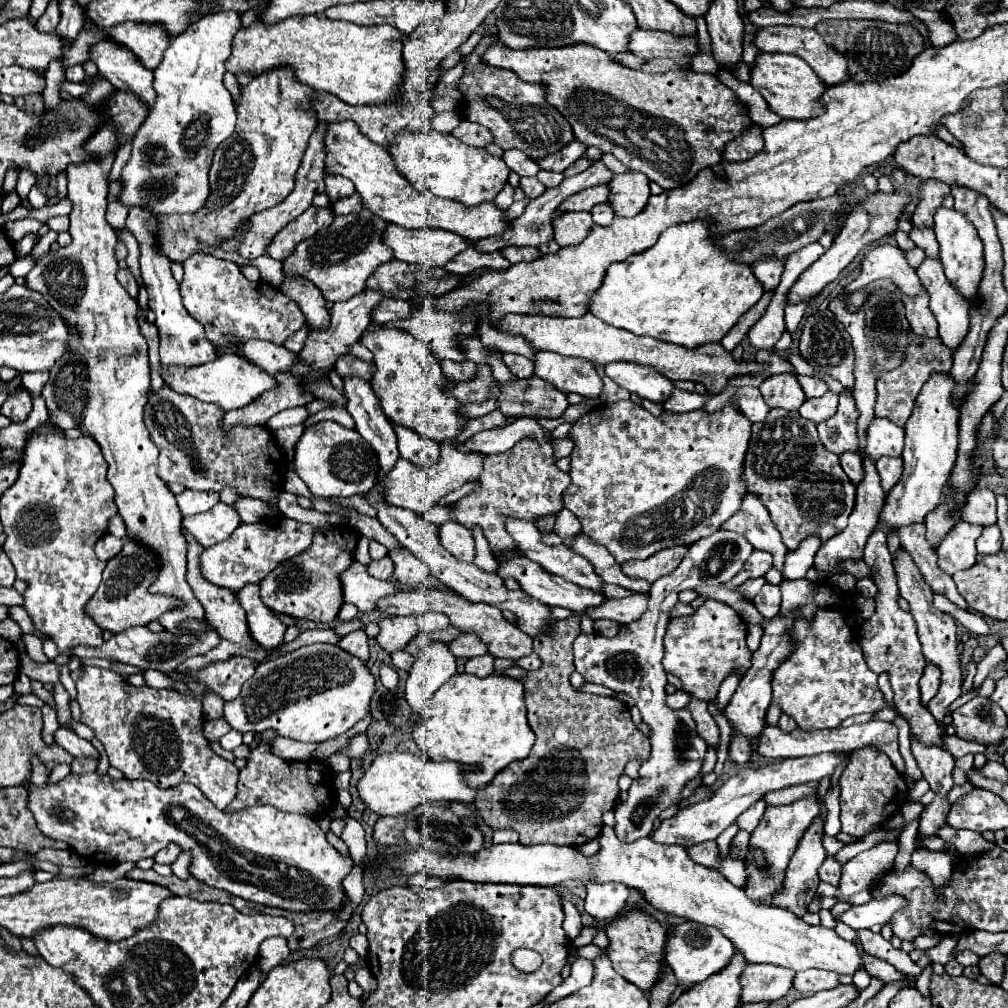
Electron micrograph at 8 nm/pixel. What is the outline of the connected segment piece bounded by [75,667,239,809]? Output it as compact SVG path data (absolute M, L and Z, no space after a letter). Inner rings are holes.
M83 667L77 683L77 703L81 707L81 723L91 727L95 737L103 743L111 767L119 769L127 779L149 779L157 787L175 787L179 783L191 783L203 791L203 795L217 807L225 809L237 793L237 767L217 757L203 737L203 711L201 697L179 695L175 689L151 689L133 687L121 679L119 673L101 667Z

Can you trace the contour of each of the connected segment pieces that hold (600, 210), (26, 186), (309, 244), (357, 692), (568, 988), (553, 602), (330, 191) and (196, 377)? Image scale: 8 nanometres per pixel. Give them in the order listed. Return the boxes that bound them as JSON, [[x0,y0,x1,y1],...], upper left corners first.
[[591,203,613,227],[15,169,35,203],[283,209,393,301],[225,643,375,743],[543,959,593,1007],[497,551,607,613],[325,175,355,203],[159,355,275,411]]

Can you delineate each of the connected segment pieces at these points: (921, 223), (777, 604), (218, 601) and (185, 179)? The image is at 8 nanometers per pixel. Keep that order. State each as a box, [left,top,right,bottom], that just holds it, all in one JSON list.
[[911,179,951,227],[753,583,781,619],[187,537,257,649],[117,11,241,215]]

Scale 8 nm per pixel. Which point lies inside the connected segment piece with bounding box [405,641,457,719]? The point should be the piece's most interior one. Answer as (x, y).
(434, 666)

